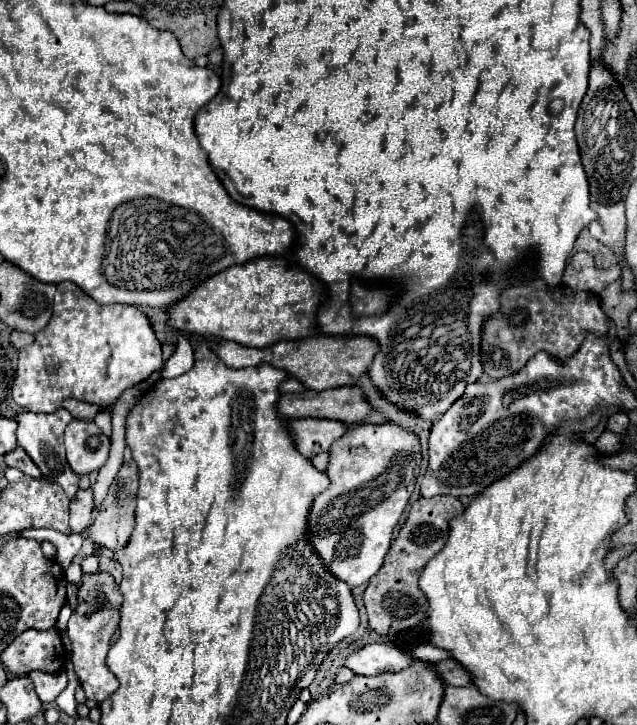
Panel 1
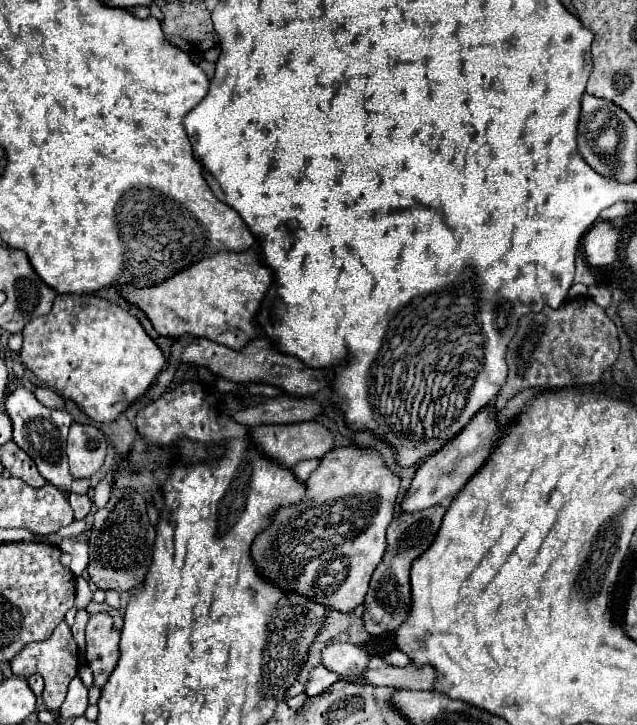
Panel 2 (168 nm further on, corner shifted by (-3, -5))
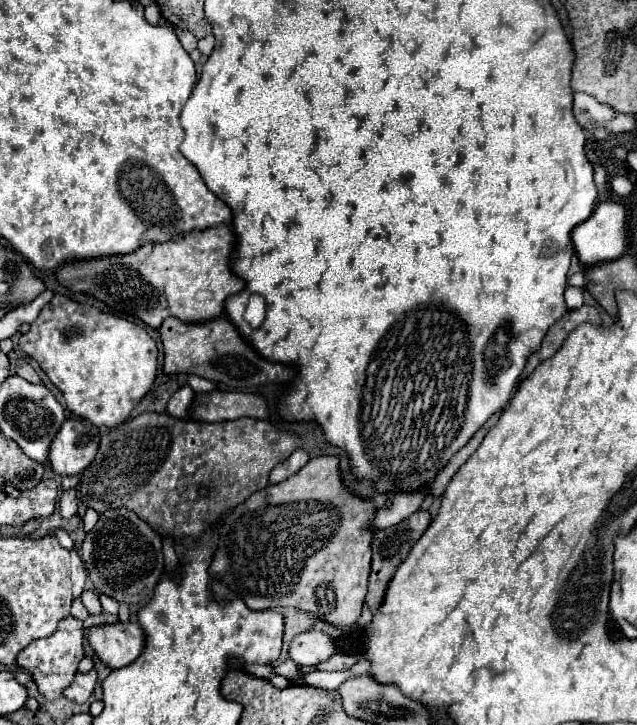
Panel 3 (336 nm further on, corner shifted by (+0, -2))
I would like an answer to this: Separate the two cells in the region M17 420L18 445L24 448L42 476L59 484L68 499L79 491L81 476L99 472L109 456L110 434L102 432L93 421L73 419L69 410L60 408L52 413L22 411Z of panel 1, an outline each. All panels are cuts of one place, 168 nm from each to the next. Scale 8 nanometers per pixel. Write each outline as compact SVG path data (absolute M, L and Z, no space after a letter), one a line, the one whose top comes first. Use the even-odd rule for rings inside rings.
M64 408L52 413L22 411L15 420L17 420L18 445L24 448L28 456L32 458L34 464L40 469L42 476L59 484L59 487L62 487L64 493L68 495L68 499L74 499L79 491L81 477L78 477L70 469L70 465L66 461L63 438L66 426L73 420L72 414Z
M73 419L64 431L65 456L70 469L78 477L99 472L109 456L110 434L102 432L93 421Z

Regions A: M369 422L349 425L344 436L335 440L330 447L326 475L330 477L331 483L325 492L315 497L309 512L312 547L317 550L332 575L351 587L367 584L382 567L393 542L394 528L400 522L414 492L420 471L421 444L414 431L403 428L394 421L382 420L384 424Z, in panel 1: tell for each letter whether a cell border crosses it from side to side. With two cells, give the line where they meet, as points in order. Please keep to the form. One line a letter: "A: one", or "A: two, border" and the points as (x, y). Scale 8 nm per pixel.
A: one

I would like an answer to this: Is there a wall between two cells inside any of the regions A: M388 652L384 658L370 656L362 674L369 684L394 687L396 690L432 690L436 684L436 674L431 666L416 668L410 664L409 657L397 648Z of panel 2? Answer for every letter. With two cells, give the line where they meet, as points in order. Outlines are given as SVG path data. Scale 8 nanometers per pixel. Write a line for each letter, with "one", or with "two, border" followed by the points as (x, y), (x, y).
A: two, border (384, 658), (383, 660), (387, 664), (393, 666), (409, 664)

